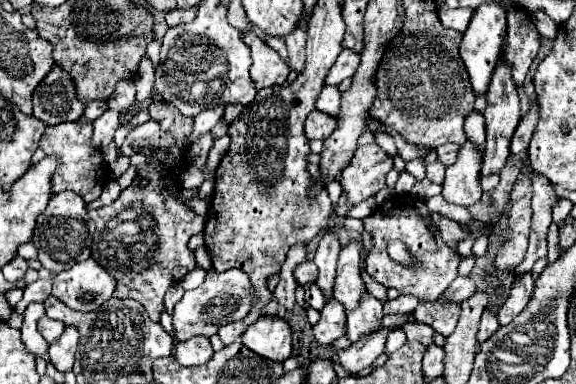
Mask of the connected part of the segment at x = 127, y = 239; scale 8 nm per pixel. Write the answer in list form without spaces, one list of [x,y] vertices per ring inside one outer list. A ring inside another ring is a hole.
[[[165,100],[153,102],[149,106],[149,114],[161,126],[161,146],[157,148],[155,156],[149,158],[149,162],[137,170],[137,178],[133,180],[131,188],[125,188],[113,204],[109,204],[105,208],[91,210],[91,218],[97,226],[95,236],[93,236],[93,254],[91,256],[117,280],[117,288],[113,294],[115,298],[133,298],[133,300],[141,302],[143,308],[147,310],[149,318],[153,322],[159,322],[159,316],[163,312],[163,296],[165,296],[167,288],[171,284],[179,282],[189,270],[195,268],[195,256],[187,248],[187,242],[193,234],[203,232],[205,218],[195,214],[185,202],[179,200],[179,192],[181,192],[179,174],[187,168],[185,166],[185,150],[187,148],[185,146],[187,146],[189,136],[193,134],[193,118],[181,116],[181,112]]]

